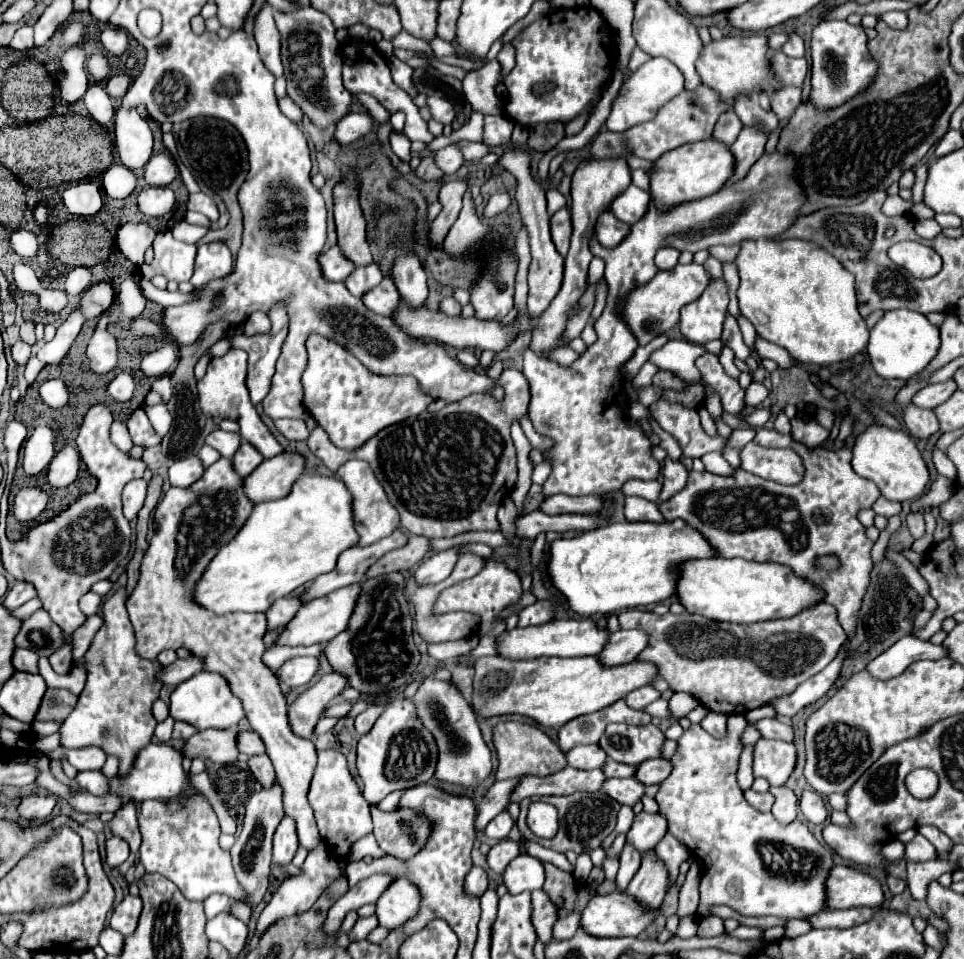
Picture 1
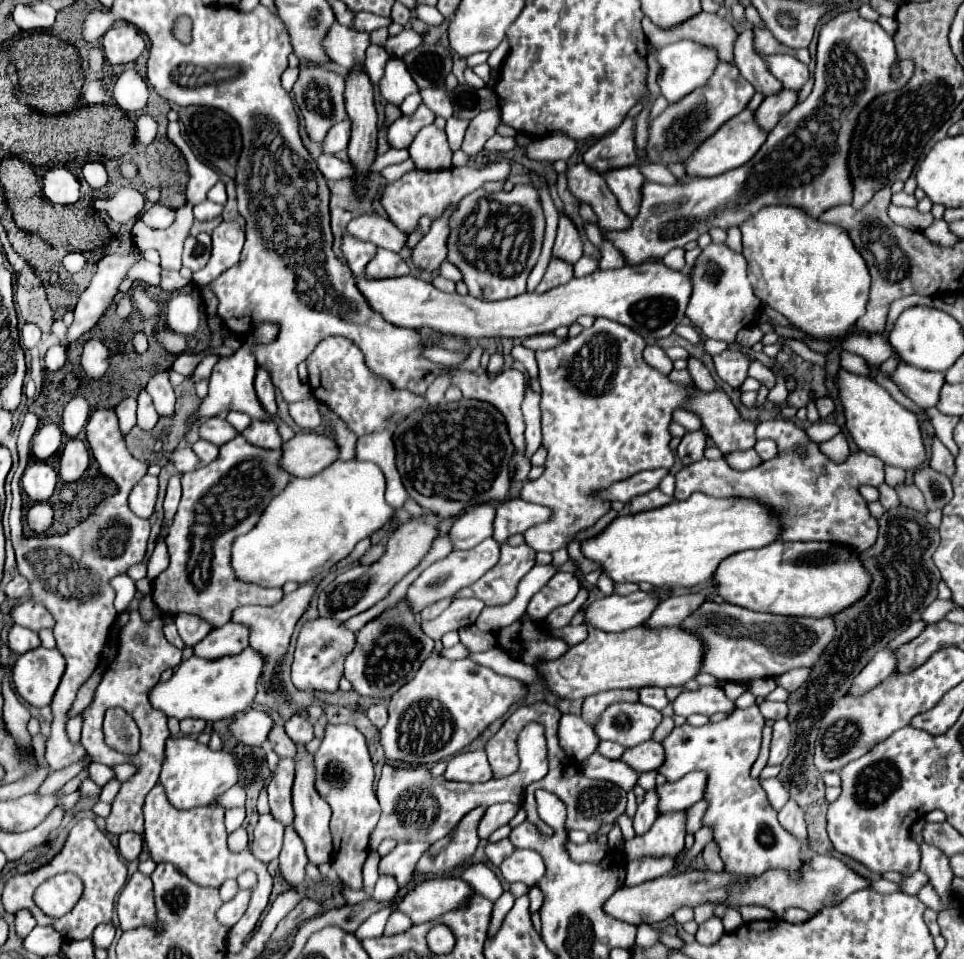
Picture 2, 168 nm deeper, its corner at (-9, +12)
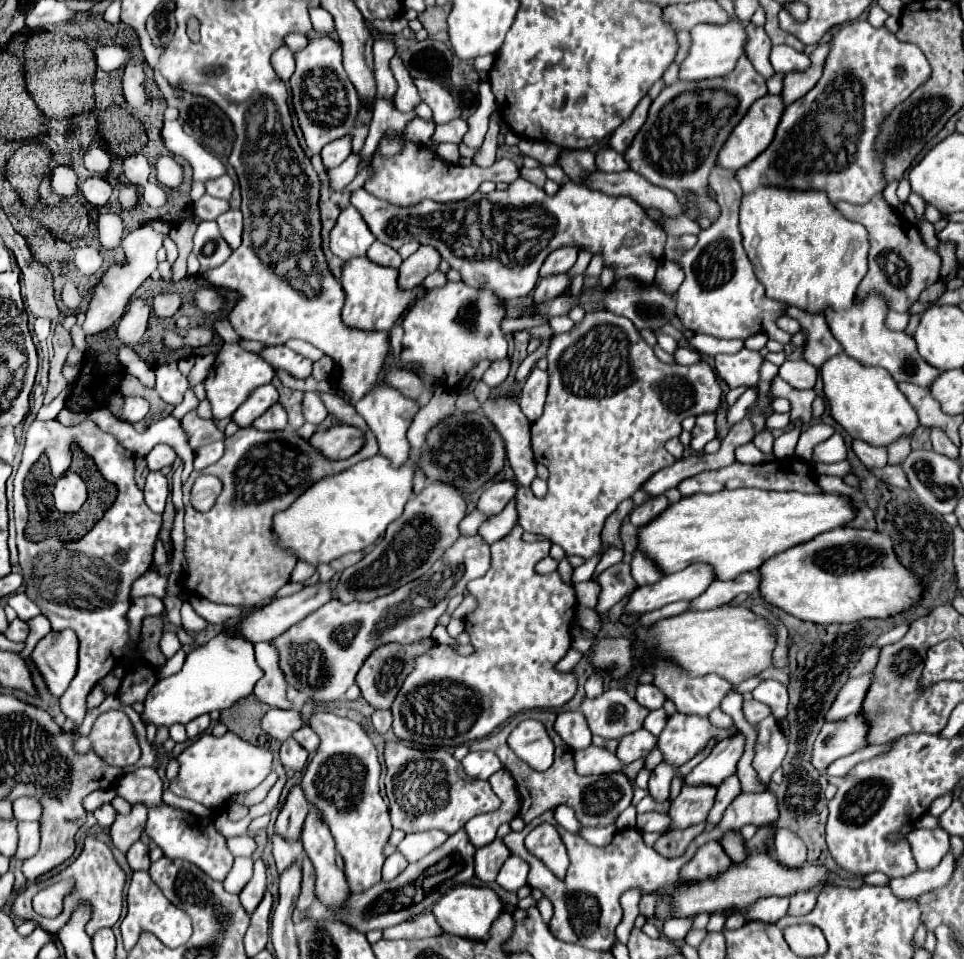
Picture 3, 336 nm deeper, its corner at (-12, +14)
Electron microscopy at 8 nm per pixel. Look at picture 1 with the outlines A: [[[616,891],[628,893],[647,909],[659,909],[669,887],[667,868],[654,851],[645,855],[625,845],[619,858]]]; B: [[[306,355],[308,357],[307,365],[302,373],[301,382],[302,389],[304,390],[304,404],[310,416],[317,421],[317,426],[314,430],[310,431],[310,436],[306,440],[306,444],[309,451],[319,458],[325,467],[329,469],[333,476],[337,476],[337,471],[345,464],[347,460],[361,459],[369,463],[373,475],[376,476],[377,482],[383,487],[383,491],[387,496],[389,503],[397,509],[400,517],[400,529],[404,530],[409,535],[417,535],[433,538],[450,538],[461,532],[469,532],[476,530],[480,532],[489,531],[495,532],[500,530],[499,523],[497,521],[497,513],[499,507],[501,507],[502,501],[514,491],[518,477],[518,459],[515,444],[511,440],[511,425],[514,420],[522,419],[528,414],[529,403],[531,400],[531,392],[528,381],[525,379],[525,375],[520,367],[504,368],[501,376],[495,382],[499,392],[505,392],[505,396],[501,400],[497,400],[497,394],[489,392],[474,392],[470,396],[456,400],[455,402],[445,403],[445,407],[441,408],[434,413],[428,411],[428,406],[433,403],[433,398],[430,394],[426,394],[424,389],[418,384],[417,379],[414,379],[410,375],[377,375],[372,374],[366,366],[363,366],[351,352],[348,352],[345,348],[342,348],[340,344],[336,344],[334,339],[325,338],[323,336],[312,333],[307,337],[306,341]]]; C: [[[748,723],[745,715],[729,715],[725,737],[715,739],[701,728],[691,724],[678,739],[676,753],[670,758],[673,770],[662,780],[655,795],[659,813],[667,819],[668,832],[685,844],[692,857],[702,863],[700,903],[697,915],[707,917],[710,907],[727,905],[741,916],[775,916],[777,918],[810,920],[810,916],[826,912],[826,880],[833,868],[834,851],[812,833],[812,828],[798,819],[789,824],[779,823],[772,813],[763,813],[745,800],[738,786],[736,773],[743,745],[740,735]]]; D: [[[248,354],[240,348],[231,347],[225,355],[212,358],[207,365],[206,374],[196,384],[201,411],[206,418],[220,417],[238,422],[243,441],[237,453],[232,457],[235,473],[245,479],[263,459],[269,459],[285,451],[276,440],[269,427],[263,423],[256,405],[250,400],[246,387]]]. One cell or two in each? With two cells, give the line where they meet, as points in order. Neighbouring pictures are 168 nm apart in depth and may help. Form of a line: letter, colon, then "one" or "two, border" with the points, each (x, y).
A: two, border (642, 855), (640, 865), (625, 890)
B: two, border (427, 411), (425, 410), (384, 427), (352, 449), (336, 445), (320, 425)
C: one
D: two, border (243, 441), (248, 441), (264, 458)

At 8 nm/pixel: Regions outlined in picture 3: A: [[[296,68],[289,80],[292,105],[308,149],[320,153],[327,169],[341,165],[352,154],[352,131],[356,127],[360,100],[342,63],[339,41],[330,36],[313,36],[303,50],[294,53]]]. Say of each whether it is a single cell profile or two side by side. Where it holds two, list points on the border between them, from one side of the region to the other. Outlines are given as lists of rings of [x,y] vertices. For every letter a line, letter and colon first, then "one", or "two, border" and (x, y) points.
A: two, border (351, 133), (349, 132), (329, 141), (320, 152)

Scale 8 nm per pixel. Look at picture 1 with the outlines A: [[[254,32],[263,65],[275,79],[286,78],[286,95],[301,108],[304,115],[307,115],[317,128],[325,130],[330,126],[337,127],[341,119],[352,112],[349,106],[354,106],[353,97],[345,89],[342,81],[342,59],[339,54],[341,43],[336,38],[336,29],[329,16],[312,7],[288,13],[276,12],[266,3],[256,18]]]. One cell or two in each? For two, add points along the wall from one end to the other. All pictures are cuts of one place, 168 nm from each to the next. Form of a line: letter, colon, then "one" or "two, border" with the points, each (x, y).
A: two, border (274, 11), (273, 21), (279, 34), (279, 56), (284, 76)

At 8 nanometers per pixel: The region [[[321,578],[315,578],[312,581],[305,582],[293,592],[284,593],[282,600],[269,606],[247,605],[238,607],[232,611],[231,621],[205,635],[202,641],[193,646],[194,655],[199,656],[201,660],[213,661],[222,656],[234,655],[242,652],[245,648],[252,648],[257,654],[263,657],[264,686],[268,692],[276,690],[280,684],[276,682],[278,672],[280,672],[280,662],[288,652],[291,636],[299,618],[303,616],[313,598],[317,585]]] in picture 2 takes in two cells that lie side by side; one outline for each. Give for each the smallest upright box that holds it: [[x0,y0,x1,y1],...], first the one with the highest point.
[[231,578,321,692],[193,621,251,661]]

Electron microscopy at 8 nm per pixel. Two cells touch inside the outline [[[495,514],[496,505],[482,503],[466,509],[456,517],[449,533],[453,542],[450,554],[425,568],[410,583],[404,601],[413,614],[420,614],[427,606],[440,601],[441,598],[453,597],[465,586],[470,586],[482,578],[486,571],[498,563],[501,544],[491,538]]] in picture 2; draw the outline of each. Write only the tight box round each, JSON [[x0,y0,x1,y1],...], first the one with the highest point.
[[450,503,496,550],[405,538,500,614]]

